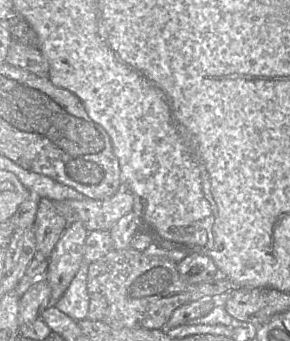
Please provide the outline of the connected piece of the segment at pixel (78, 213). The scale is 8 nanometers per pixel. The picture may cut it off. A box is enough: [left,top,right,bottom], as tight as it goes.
[54,183,133,232]

